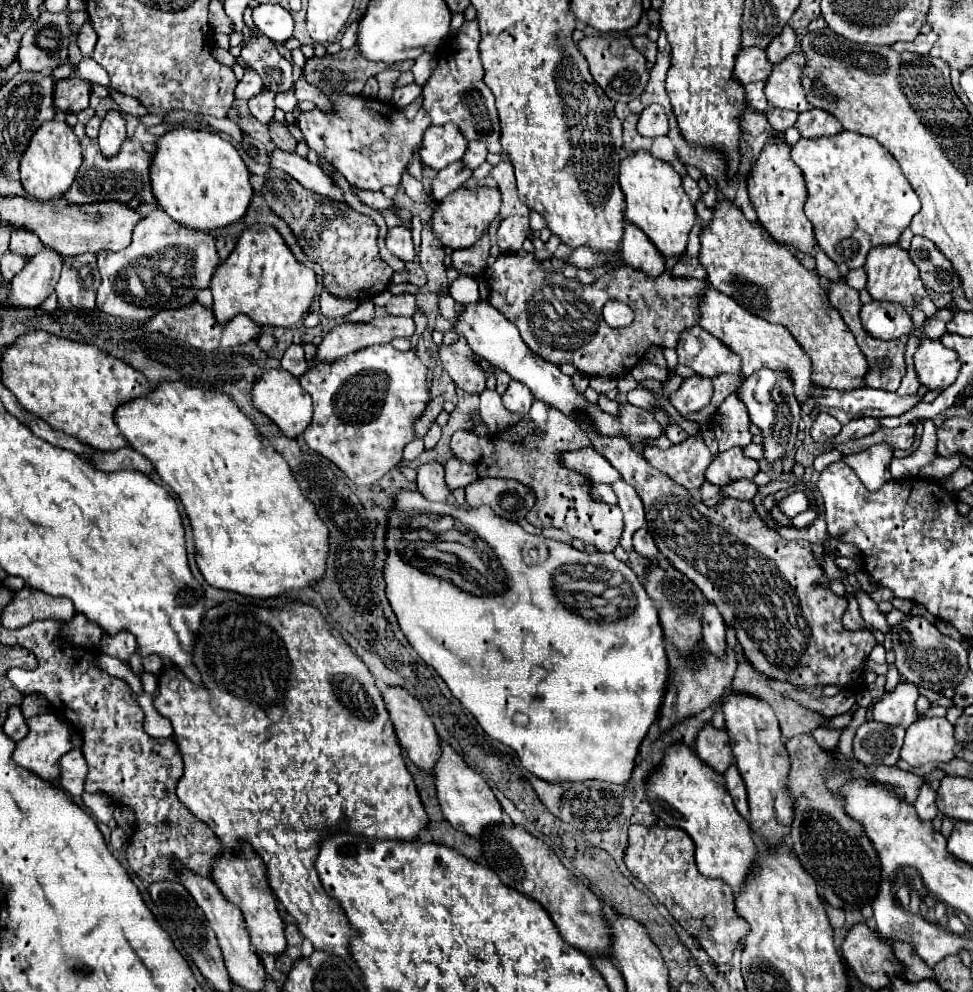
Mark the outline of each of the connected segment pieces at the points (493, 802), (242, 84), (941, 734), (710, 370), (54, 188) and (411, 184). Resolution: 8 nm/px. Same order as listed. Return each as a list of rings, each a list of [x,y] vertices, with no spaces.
[[[443,743],[443,753],[435,765],[437,769],[433,771],[435,777],[435,787],[437,787],[437,797],[443,809],[445,819],[461,833],[471,835],[471,837],[481,837],[487,827],[503,823],[503,809],[499,801],[495,799],[491,787],[475,773],[455,751],[451,745]]]
[[[247,69],[245,71],[245,77],[239,81],[239,85],[235,89],[235,101],[239,101],[239,99],[249,101],[249,97],[257,95],[261,91],[261,87],[263,87],[261,77],[253,69]]]
[[[921,717],[905,735],[901,759],[913,769],[927,763],[949,763],[955,757],[955,731],[945,717]]]
[[[691,327],[677,347],[679,363],[691,367],[701,377],[717,377],[721,373],[741,373],[741,359],[729,351],[711,333],[701,327]]]
[[[63,119],[47,121],[37,129],[37,133],[31,137],[29,147],[25,155],[21,157],[21,185],[27,195],[39,199],[39,201],[51,201],[63,197],[63,193],[69,189],[69,185],[75,179],[75,173],[81,167],[81,143],[75,137],[73,129]]]
[[[409,171],[403,173],[401,185],[405,187],[407,195],[409,195],[413,201],[417,201],[417,203],[427,203],[431,209],[437,207],[437,203],[431,199],[431,195],[425,195],[425,193],[423,193],[423,185],[421,185],[413,175],[409,175]]]

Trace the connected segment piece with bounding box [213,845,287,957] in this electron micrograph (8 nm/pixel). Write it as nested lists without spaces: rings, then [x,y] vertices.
[[[245,845],[245,851],[239,853],[239,855],[233,855],[231,859],[219,857],[215,861],[215,867],[213,867],[213,881],[217,883],[221,893],[233,905],[237,905],[241,909],[241,913],[247,921],[247,929],[251,933],[253,947],[257,949],[257,953],[259,955],[273,955],[273,957],[281,955],[287,949],[285,923],[283,923],[283,917],[277,909],[273,891],[269,887],[265,863],[261,861],[261,857],[257,853],[253,853],[251,845]]]

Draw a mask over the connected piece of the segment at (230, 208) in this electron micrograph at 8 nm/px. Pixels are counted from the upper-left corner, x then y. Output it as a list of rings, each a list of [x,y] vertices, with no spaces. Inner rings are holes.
[[[173,129],[165,133],[151,161],[151,185],[157,203],[179,225],[211,233],[245,217],[253,197],[249,169],[239,151],[217,133],[195,129]]]

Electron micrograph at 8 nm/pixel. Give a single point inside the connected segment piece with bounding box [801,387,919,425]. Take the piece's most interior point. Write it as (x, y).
(844, 406)

